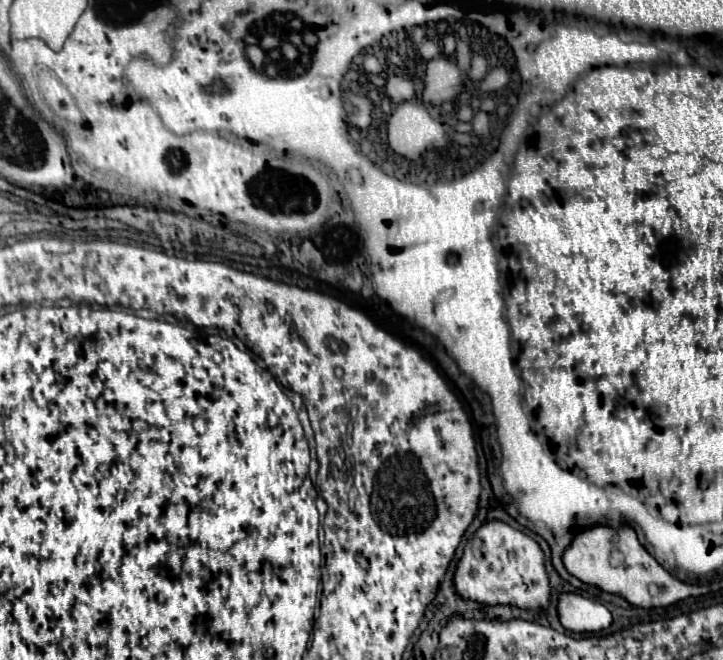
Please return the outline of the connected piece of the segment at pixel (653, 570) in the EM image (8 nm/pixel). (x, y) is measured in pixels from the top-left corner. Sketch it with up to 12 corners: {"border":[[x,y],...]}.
{"border":[[629,526],[575,536],[563,564],[639,608],[695,596]]}

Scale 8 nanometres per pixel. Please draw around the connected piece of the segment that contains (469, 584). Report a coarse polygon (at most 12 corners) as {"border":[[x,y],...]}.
{"border":[[501,520],[467,540],[457,596],[527,610],[551,600],[545,554]]}

